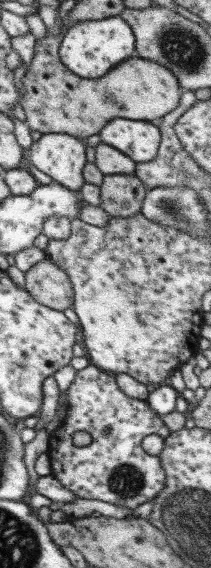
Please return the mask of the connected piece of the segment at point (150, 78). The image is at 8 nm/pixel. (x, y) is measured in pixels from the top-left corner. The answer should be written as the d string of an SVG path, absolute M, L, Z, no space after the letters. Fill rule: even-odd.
M46 35L41 41L34 43L31 63L20 79L25 93L23 93L22 99L19 99L17 110L30 131L39 131L41 134L66 133L78 140L85 140L89 135L99 133L99 130L109 120L123 118L149 122L162 118L166 113L179 106L181 89L177 85L177 78L173 76L173 73L169 73L169 69L163 68L163 65L132 57L123 60L97 79L85 79L69 73L61 65L59 55L57 55L61 37L62 35Z

